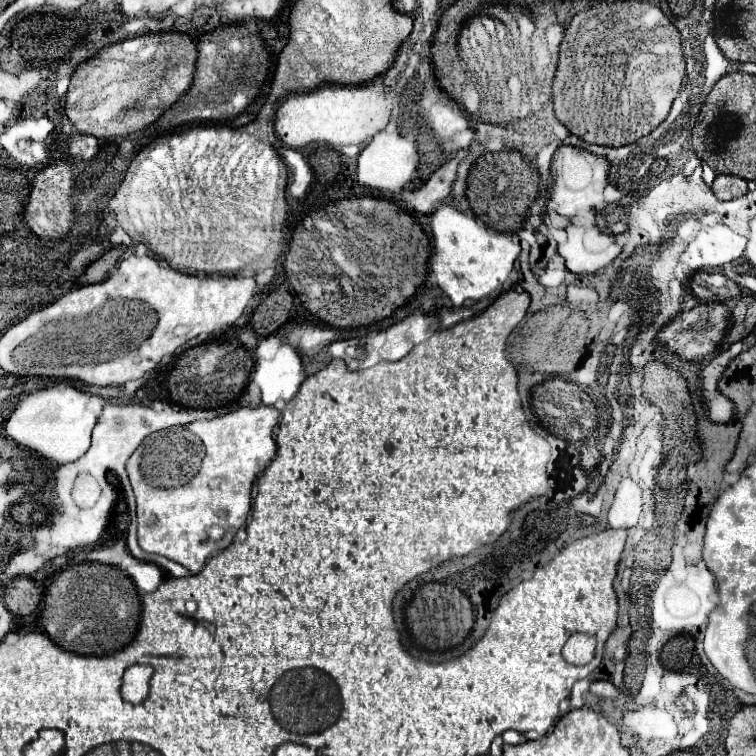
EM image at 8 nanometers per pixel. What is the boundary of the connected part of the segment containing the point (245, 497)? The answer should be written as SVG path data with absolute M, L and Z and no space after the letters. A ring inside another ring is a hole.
M260 405L260 407L240 407L238 411L232 411L228 415L220 415L220 417L210 419L210 421L194 421L194 423L188 423L188 425L178 425L178 427L172 427L168 431L160 431L160 433L148 435L148 439L144 439L144 443L134 451L134 455L128 459L128 465L126 465L130 483L132 483L132 489L134 489L134 495L136 495L136 505L138 505L138 543L140 543L140 547L146 553L156 553L156 555L162 555L166 559L172 559L172 561L180 563L190 573L198 573L204 567L206 559L212 557L212 553L216 553L218 549L228 547L226 545L232 543L235 533L248 519L248 511L250 511L250 503L252 503L250 493L252 493L252 483L254 483L256 475L262 473L268 467L268 463L274 459L274 455L276 455L276 443L272 439L272 431L274 431L274 427L278 423L278 417L280 417L280 413L274 407L266 407L266 405ZM213 526L219 526L224 529L226 532L225 536L217 541L208 539L206 529Z

